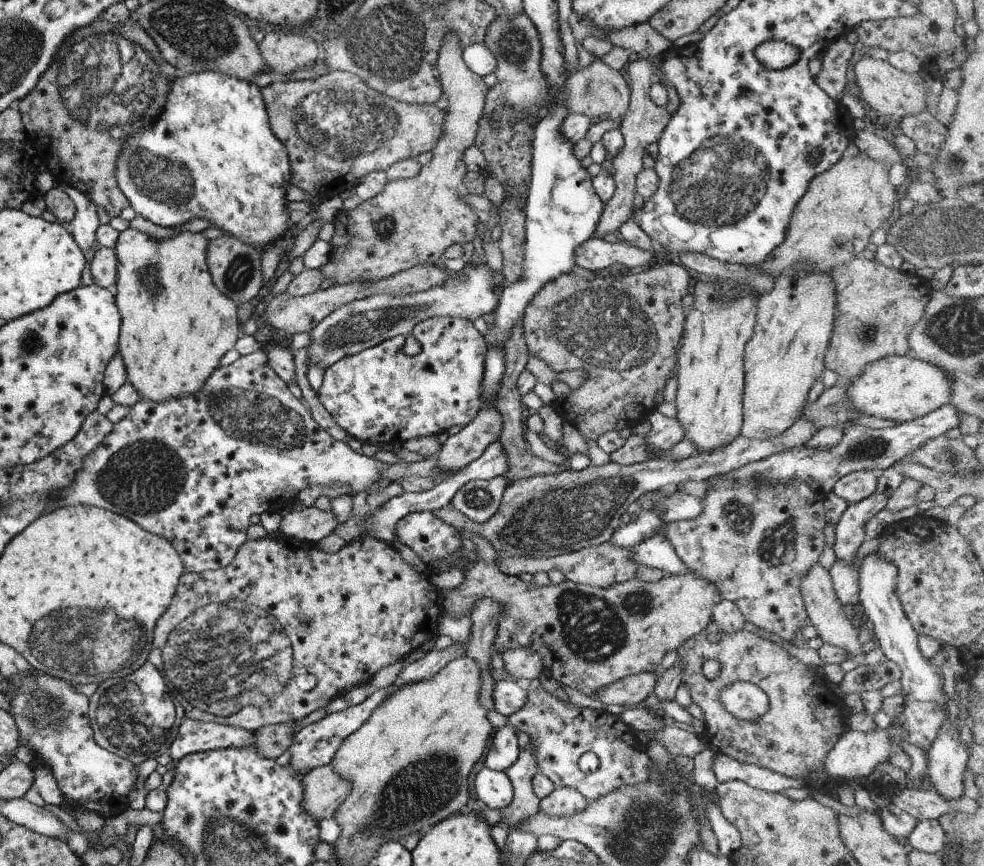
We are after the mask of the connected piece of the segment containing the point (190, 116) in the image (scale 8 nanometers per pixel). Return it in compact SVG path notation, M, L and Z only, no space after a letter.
M199 71L173 78L169 82L169 92L167 92L163 110L161 110L157 120L151 126L145 126L139 134L131 134L131 138L123 140L121 142L121 150L117 154L117 160L115 160L115 172L113 174L115 174L117 188L129 200L129 205L135 214L139 214L141 218L165 228L179 227L193 218L207 219L211 227L217 228L260 251L265 246L269 246L271 242L277 242L277 240L289 235L288 231L291 223L289 222L289 211L286 207L287 200L285 195L291 185L291 168L289 168L289 158L285 146L273 136L269 126L260 90L261 88L257 87L253 80L239 80L235 77L217 74L217 72Z

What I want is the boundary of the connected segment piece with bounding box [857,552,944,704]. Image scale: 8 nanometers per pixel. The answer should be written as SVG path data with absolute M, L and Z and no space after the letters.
M869 552L857 568L858 600L864 617L869 621L871 634L882 654L897 665L901 672L900 684L902 700L944 703L941 686L940 667L923 658L917 648L917 634L910 625L895 594L897 569L891 562L885 562L877 552Z

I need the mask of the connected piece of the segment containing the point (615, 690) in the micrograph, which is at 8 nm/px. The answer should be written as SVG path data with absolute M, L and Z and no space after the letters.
M650 672L626 676L597 690L595 700L605 705L639 706L654 690L654 685L655 678Z

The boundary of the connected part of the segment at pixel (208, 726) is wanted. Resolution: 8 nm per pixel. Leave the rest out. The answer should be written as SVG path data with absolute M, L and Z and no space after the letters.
M185 719L179 725L177 736L169 746L168 755L171 761L166 764L168 771L163 774L161 784L164 790L171 784L174 765L186 754L224 748L245 748L253 745L253 742L253 731L215 722Z

